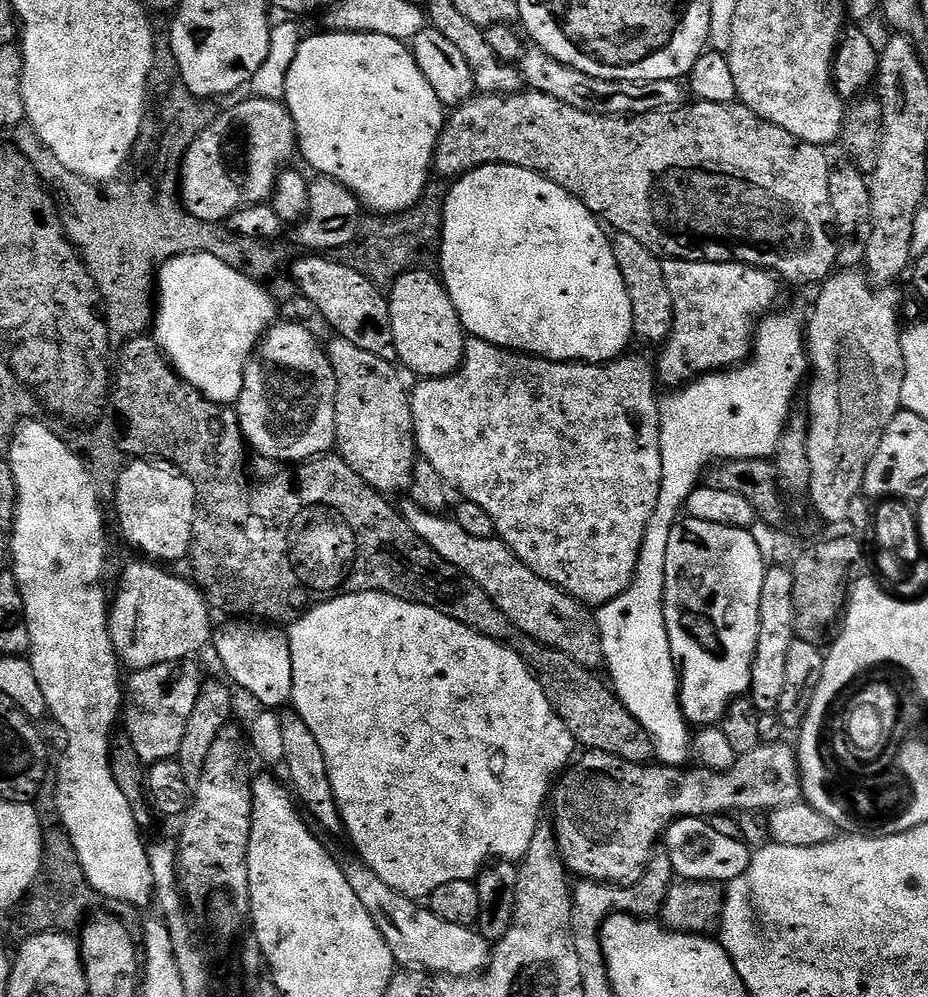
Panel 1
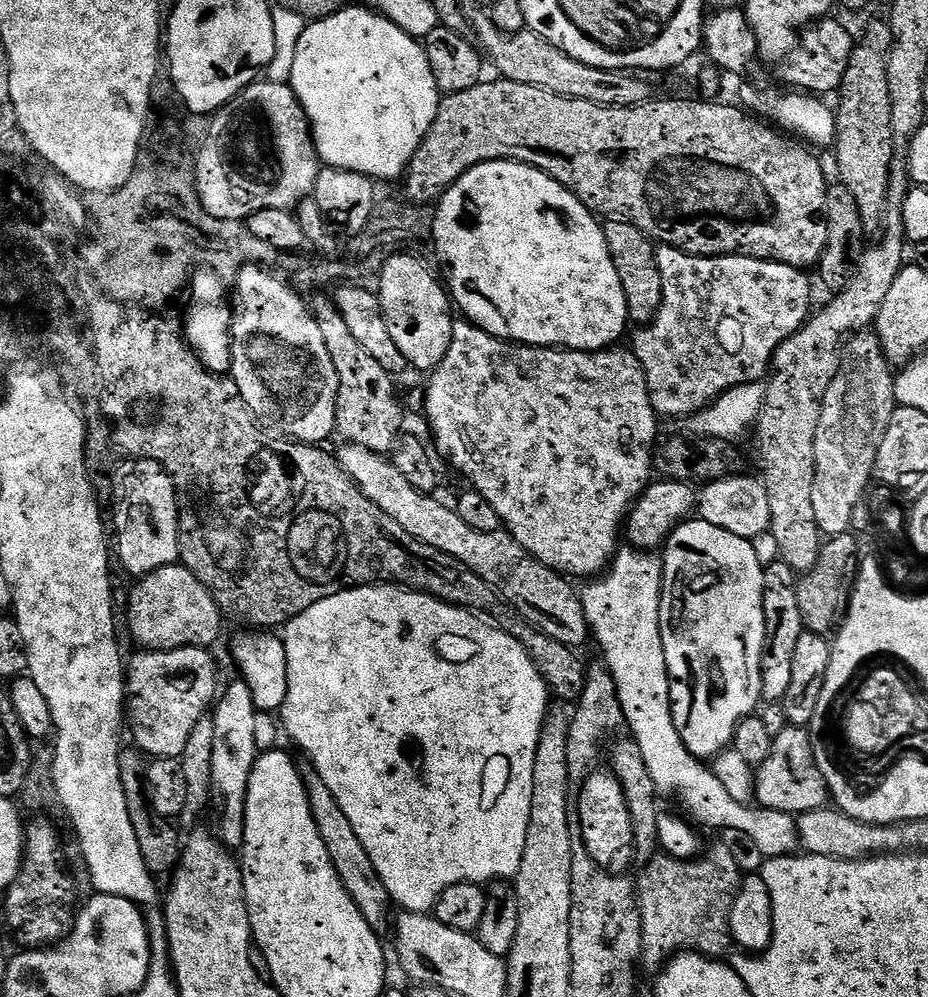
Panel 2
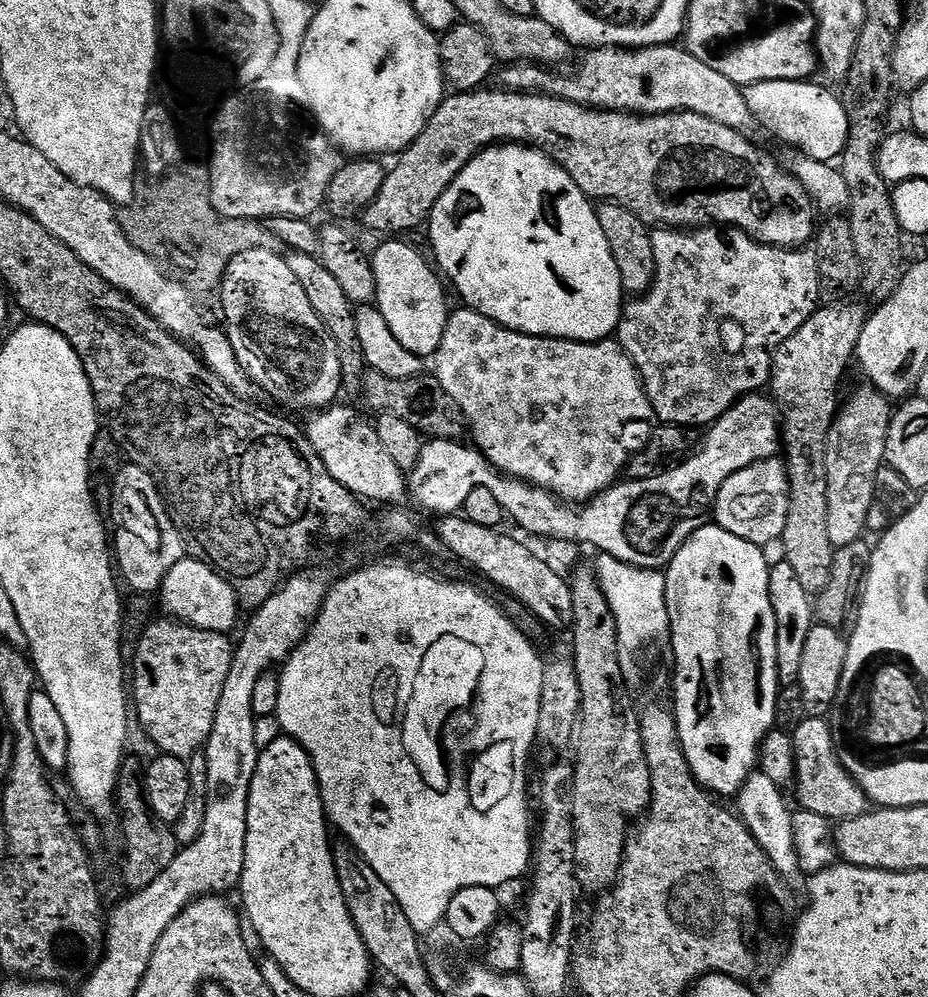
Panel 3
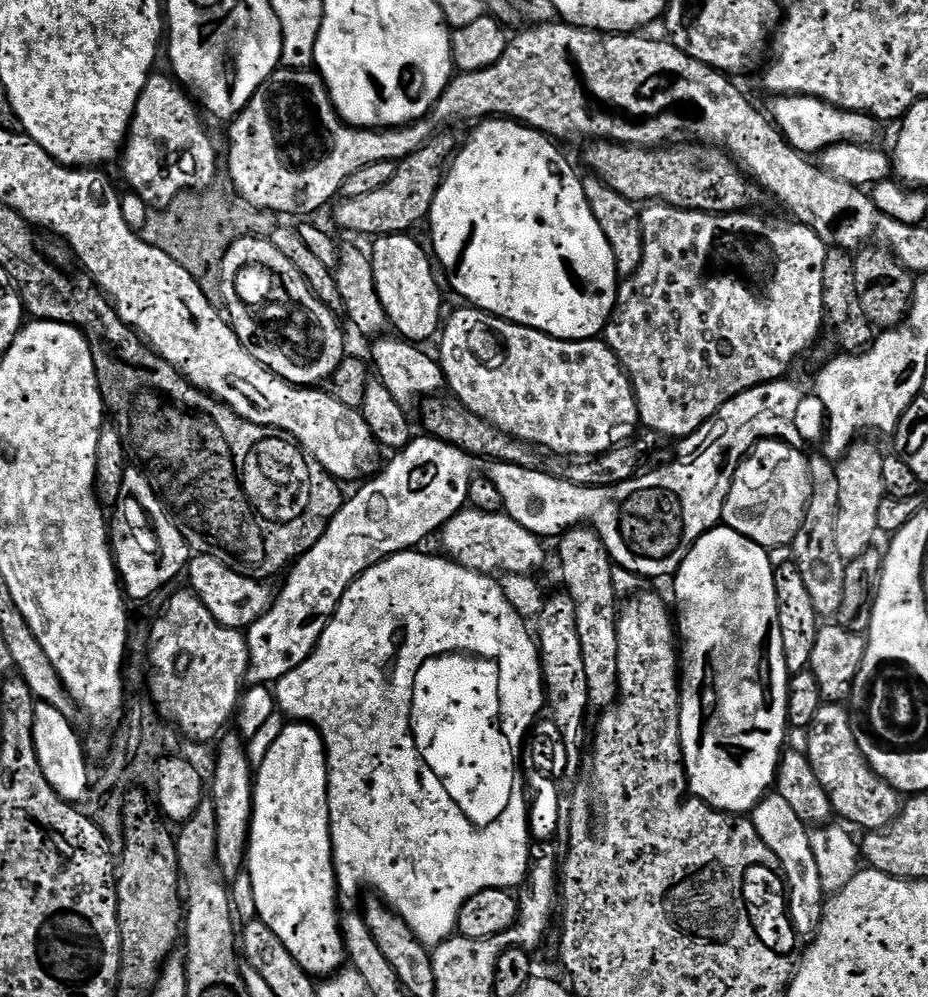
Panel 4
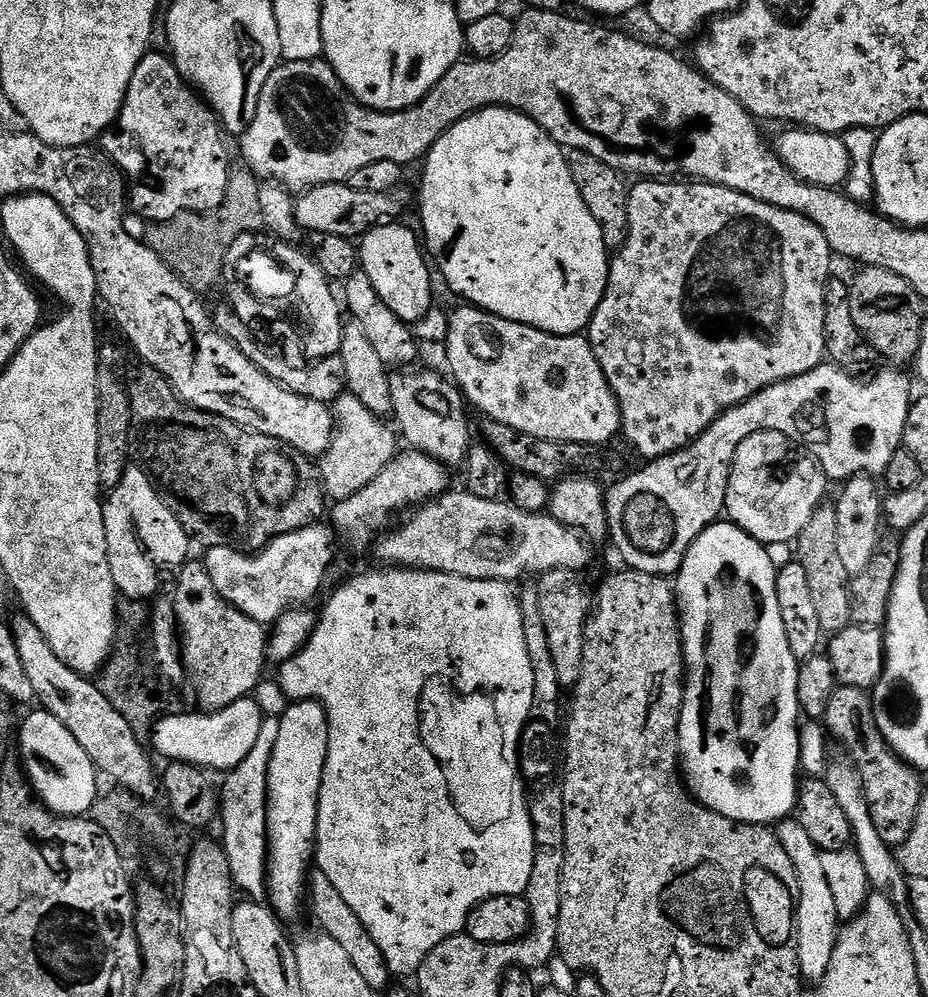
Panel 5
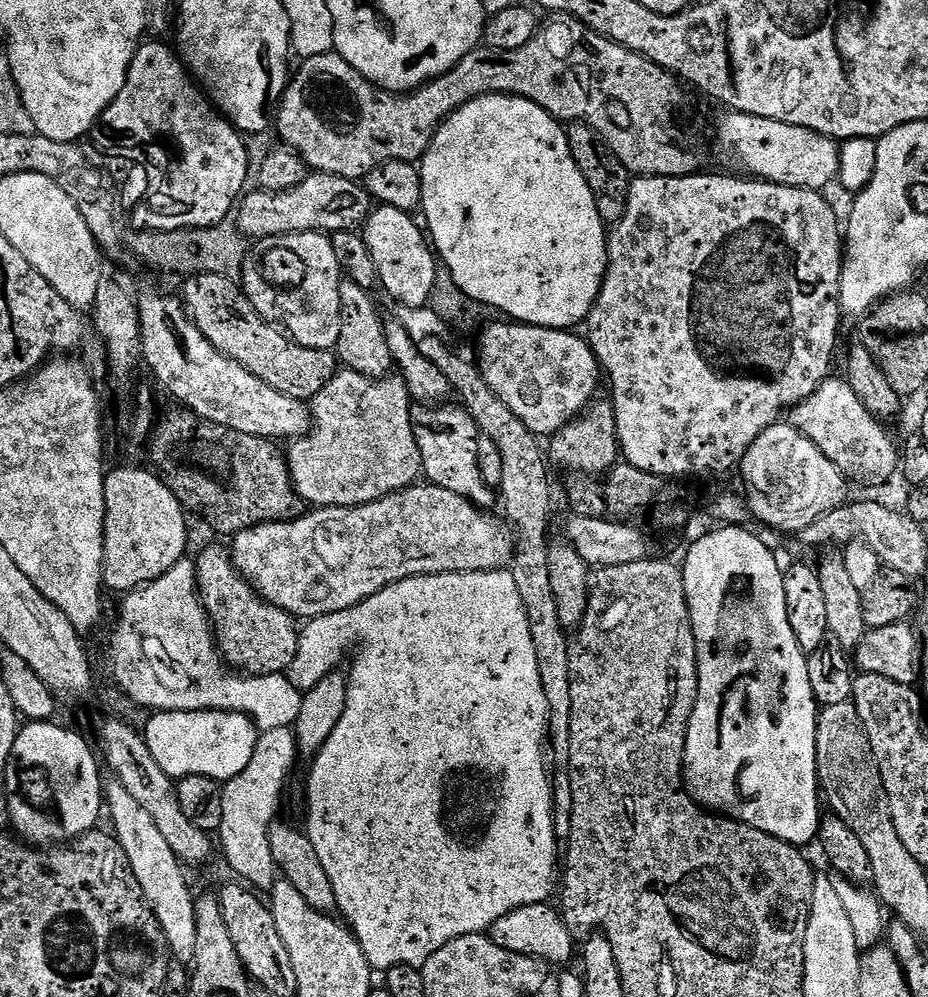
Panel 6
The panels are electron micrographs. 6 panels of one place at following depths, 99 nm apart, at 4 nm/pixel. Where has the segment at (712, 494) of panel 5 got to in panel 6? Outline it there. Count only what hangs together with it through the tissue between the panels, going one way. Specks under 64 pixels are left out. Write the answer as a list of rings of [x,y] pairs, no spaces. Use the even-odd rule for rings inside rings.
[[[847,379],[825,380],[814,394],[810,394],[810,398],[791,409],[790,422],[806,434],[806,438],[810,438],[810,442],[814,442],[814,446],[818,446],[818,450],[834,462],[834,466],[838,466],[845,481],[875,486],[898,471],[899,464],[896,463],[900,456],[896,453],[891,434],[884,429],[887,427],[881,421],[870,414],[870,410],[866,410],[866,406],[862,406],[862,402],[858,402],[858,394],[850,390]]]

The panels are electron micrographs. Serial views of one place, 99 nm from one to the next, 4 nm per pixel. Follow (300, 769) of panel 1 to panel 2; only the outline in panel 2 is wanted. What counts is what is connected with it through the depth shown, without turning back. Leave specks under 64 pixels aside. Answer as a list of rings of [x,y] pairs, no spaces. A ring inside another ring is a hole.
[[[308,766],[301,771],[304,784],[307,787],[308,801],[310,802],[311,814],[314,815],[315,825],[318,826],[319,837],[326,845],[327,853],[330,854],[330,860],[334,864],[335,872],[339,880],[346,886],[347,893],[354,899],[358,910],[362,911],[362,916],[366,918],[372,929],[379,936],[386,935],[392,928],[392,913],[389,908],[392,907],[392,899],[385,888],[385,884],[378,878],[377,870],[374,869],[370,856],[362,847],[362,842],[354,833],[354,828],[350,825],[350,820],[338,806],[334,794],[330,793],[326,782],[322,780],[317,771]]]

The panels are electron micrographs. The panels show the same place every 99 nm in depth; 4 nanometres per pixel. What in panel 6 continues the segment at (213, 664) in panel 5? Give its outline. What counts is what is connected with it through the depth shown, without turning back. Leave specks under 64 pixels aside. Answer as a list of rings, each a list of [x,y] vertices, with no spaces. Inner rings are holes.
[[[212,544],[194,556],[200,599],[212,620],[221,656],[233,669],[254,676],[278,676],[287,673],[298,654],[301,629],[297,617],[266,602],[236,569],[236,561],[227,547]]]

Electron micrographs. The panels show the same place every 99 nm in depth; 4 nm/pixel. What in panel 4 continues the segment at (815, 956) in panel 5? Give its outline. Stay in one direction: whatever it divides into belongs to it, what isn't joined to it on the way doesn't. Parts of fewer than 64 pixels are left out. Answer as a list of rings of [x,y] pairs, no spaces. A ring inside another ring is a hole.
[[[769,794],[760,801],[750,819],[754,830],[758,830],[758,838],[774,850],[778,862],[782,862],[784,882],[788,889],[787,915],[791,916],[792,924],[801,937],[811,937],[820,928],[824,919],[826,893],[822,886],[822,874],[818,872],[818,862],[814,860],[814,850],[810,846],[810,828],[805,824],[794,809],[787,804],[786,798],[779,794]]]

